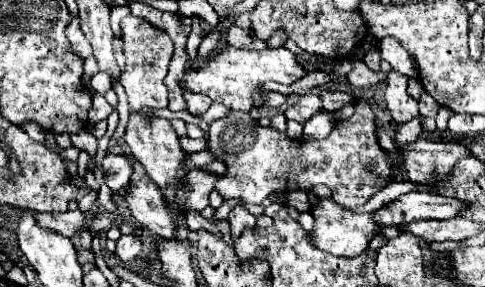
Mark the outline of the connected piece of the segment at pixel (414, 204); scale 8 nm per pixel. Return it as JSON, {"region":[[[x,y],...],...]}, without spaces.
{"region":[[[412,191],[388,201],[384,209],[378,211],[376,221],[382,225],[406,225],[420,219],[450,219],[464,209],[462,201],[442,197],[436,193]]]}

